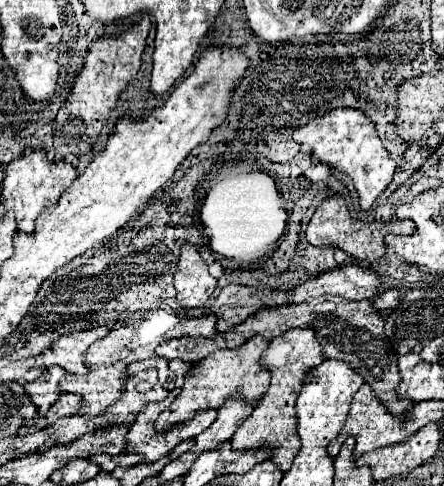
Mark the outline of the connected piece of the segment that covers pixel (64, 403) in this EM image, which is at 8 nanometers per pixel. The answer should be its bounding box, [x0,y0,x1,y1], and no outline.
[35,395,81,429]

